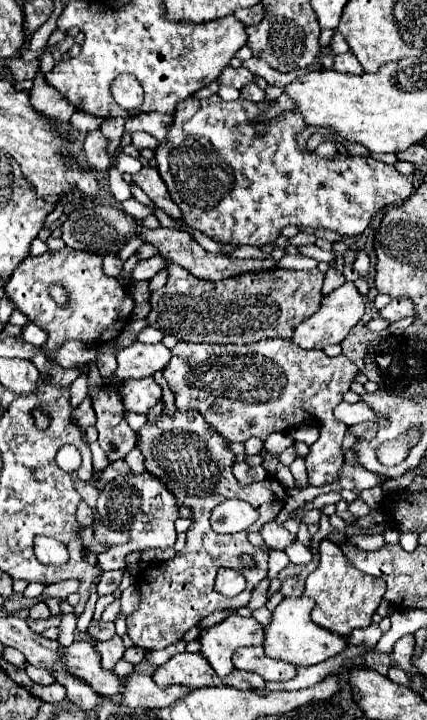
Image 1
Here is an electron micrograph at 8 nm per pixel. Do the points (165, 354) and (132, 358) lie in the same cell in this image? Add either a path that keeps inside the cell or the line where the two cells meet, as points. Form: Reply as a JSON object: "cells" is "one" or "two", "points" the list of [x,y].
{"cells":"one","points":[[132,359]]}

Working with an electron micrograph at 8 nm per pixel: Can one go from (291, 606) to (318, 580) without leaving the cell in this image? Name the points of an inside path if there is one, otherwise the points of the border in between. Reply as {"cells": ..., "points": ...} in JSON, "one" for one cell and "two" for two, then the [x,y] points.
{"cells":"two","points":[[304,594],[315,600],[316,605],[312,610],[311,617],[319,627],[337,633],[337,635],[347,636]]}

